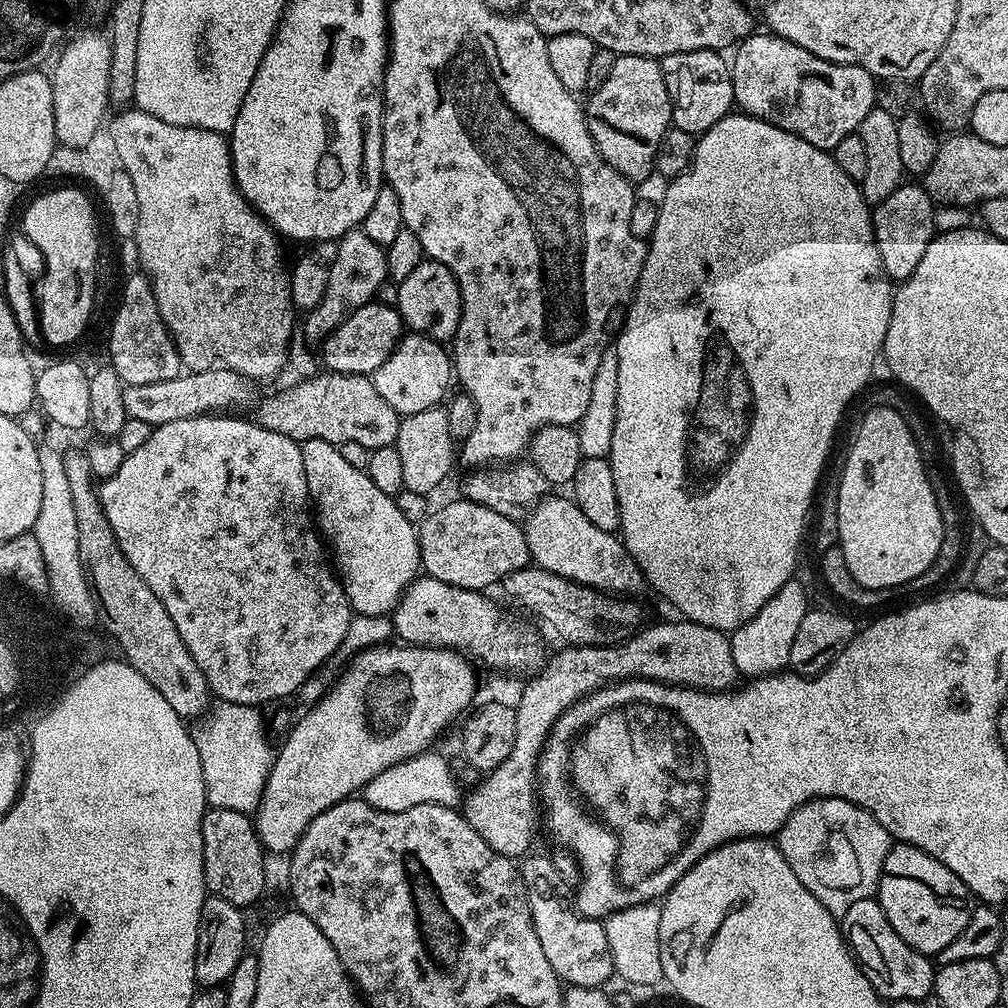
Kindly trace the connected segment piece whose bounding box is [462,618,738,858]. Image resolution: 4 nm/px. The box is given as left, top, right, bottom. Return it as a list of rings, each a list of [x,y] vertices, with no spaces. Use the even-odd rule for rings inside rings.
[[[683,618],[675,619],[669,624],[641,627],[635,634],[629,635],[632,636],[629,640],[621,639],[615,646],[582,644],[561,647],[556,661],[553,664],[551,661],[543,671],[533,675],[523,685],[521,704],[515,709],[516,733],[514,750],[510,750],[510,758],[506,758],[506,762],[502,762],[493,772],[487,773],[480,783],[468,792],[469,796],[467,793],[462,800],[466,822],[470,822],[470,826],[474,826],[478,834],[482,834],[482,842],[486,842],[490,850],[509,858],[520,858],[531,849],[528,847],[532,844],[532,834],[536,830],[536,808],[538,812],[538,761],[557,720],[577,700],[583,700],[588,693],[618,680],[657,680],[660,684],[699,688],[701,692],[722,692],[731,689],[737,683],[735,680],[738,680],[738,673],[734,666],[731,639],[717,628],[695,624],[694,621]]]

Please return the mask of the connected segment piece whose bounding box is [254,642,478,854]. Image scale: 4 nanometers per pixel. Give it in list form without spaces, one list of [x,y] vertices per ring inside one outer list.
[[[392,642],[387,646],[365,648],[364,651],[356,653],[347,667],[339,673],[338,679],[335,681],[334,687],[329,691],[328,695],[323,696],[319,702],[311,705],[311,707],[305,711],[308,713],[306,713],[301,720],[299,718],[292,724],[291,728],[288,729],[286,735],[283,737],[282,741],[284,741],[284,745],[282,745],[281,748],[279,745],[278,751],[275,753],[272,761],[272,769],[266,778],[266,786],[262,790],[260,805],[258,805],[254,813],[256,832],[260,835],[260,842],[264,845],[265,849],[267,849],[269,853],[291,853],[297,842],[302,838],[306,826],[310,826],[310,822],[314,818],[318,818],[318,814],[322,814],[322,810],[326,810],[330,806],[334,806],[338,801],[349,799],[353,794],[359,793],[374,779],[374,777],[378,774],[382,774],[382,770],[386,770],[390,766],[394,766],[403,760],[408,760],[411,756],[416,756],[420,752],[429,751],[429,749],[435,745],[432,743],[435,742],[436,735],[438,735],[451,720],[458,719],[457,721],[459,721],[461,717],[469,711],[468,703],[471,705],[476,699],[478,677],[476,678],[476,672],[471,666],[473,667],[469,657],[451,648],[401,646],[399,643]]]

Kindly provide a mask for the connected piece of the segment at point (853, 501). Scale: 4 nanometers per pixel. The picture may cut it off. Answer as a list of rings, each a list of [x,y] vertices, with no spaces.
[[[869,408],[864,414],[856,428],[844,473],[838,476],[838,546],[846,558],[850,574],[863,588],[904,588],[934,563],[943,540],[942,514],[930,488],[929,469],[919,456],[914,435],[904,417],[890,408]]]

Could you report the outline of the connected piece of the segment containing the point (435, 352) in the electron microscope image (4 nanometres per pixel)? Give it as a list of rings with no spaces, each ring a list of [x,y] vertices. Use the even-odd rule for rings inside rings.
[[[408,334],[396,345],[390,358],[386,358],[386,362],[382,362],[382,366],[378,366],[378,370],[371,373],[370,379],[378,394],[382,394],[382,398],[386,398],[386,402],[390,402],[390,406],[394,406],[394,410],[399,412],[401,417],[405,417],[435,408],[449,395],[448,383],[453,383],[454,365],[449,349],[441,341],[423,334]]]

